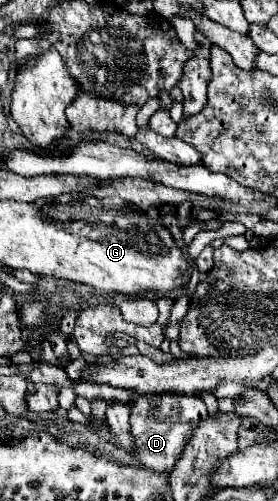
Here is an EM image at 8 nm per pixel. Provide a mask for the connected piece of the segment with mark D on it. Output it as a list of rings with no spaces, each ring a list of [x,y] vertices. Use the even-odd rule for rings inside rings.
[[[146,394],[146,396],[134,396],[134,406],[132,414],[130,414],[130,432],[134,438],[134,452],[132,458],[136,458],[142,466],[152,468],[152,470],[166,470],[172,468],[180,456],[180,452],[184,450],[186,442],[190,440],[190,434],[194,430],[194,426],[198,426],[198,422],[202,418],[208,416],[208,410],[202,402],[202,398],[198,394],[174,394],[170,404],[160,404],[160,396],[158,394]],[[154,406],[160,406],[158,412],[154,412]],[[172,416],[172,420],[156,420],[156,418],[168,418]]]

